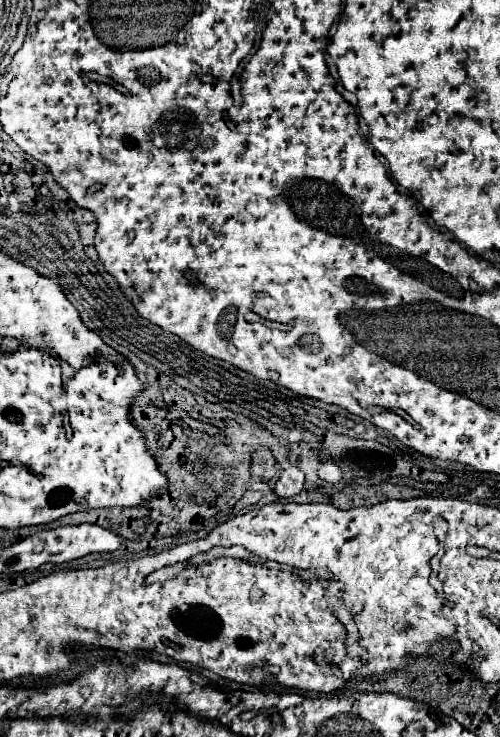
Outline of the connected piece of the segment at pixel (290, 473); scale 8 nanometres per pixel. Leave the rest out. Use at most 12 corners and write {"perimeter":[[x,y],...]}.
{"perimeter":[[291,465],[275,483],[279,499],[301,493],[303,471]]}

